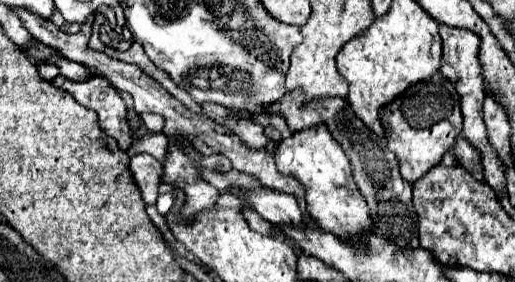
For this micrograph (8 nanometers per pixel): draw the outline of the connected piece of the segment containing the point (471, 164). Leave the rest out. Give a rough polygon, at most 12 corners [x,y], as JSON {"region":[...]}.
{"region":[[465,137],[453,147],[455,163],[483,181],[481,153]]}

